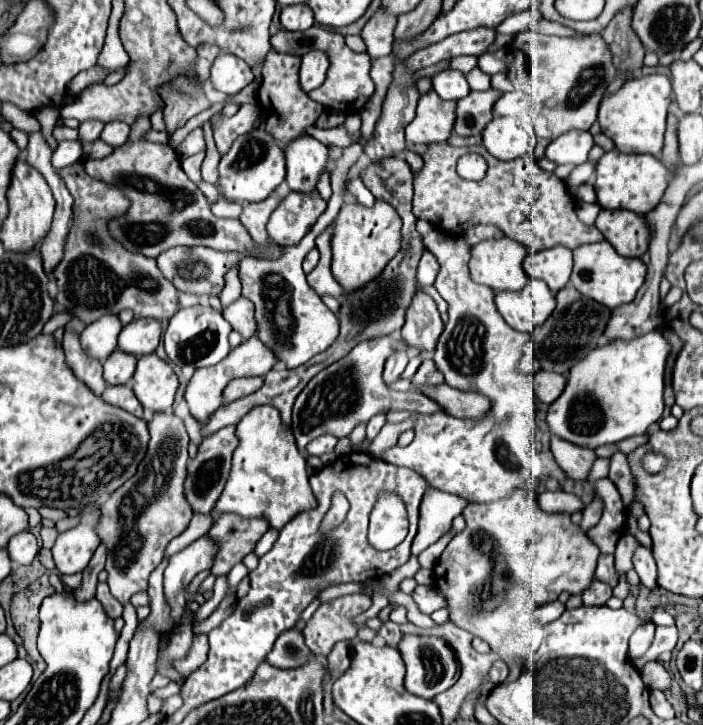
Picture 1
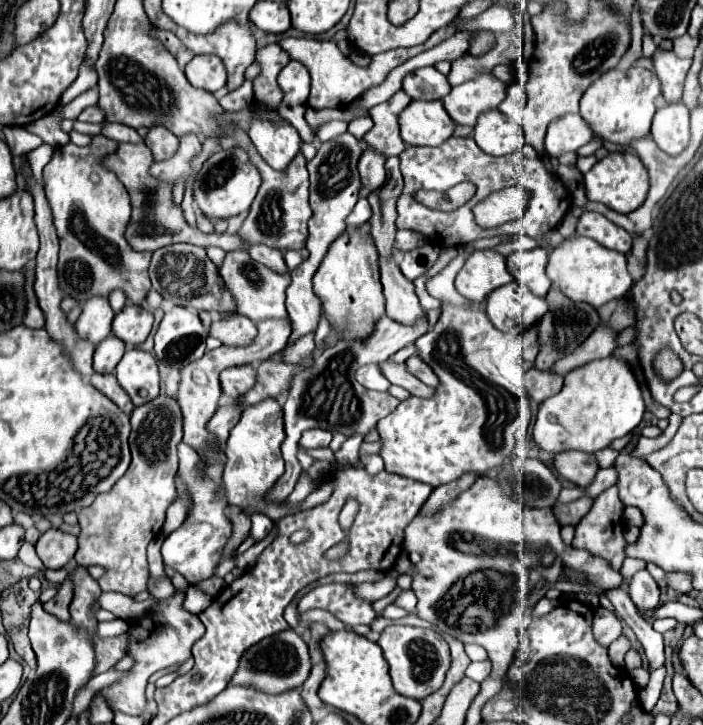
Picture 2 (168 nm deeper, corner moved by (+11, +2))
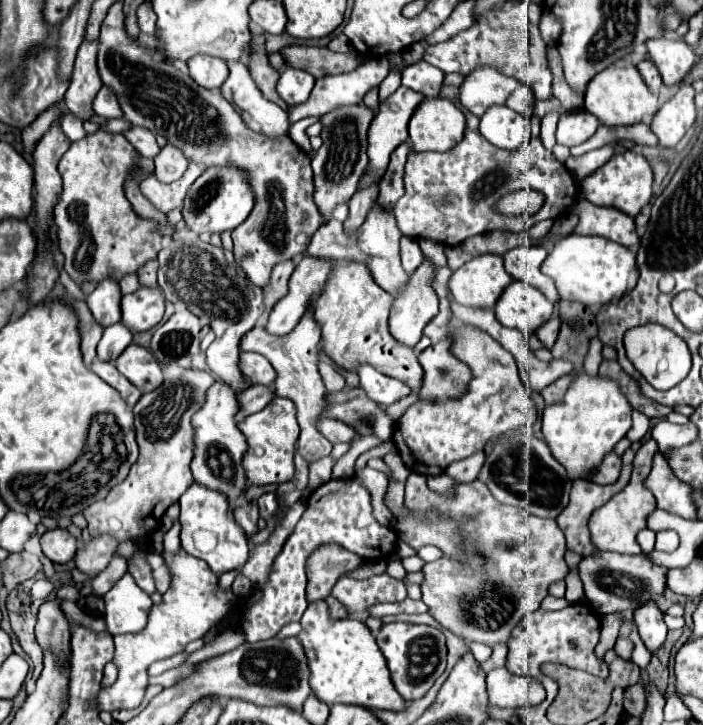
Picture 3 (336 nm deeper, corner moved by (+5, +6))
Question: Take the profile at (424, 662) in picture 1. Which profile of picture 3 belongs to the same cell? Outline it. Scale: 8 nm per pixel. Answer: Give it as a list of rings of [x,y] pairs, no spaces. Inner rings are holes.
[[[386,623],[376,635],[376,643],[386,657],[394,689],[406,701],[424,697],[446,669],[446,637],[440,629],[434,629],[430,625]]]

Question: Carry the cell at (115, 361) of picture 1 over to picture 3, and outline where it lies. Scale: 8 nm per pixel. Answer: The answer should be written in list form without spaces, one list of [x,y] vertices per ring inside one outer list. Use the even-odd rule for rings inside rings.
[[[122,323],[110,325],[110,329],[104,329],[104,335],[98,343],[98,359],[112,363],[130,343],[132,343],[130,329],[126,329]]]

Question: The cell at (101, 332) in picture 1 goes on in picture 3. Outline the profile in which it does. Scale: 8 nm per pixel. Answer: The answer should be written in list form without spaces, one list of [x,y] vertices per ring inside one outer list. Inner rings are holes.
[[[100,281],[98,287],[88,295],[86,303],[102,327],[120,321],[120,285],[118,281]]]

